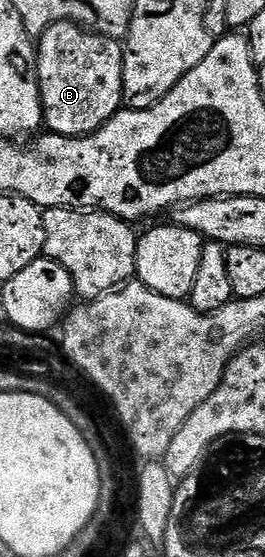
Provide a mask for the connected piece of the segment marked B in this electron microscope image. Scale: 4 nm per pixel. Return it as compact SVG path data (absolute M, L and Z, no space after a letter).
M77 22L50 24L36 47L44 126L67 138L81 138L105 126L124 106L123 67L124 47L117 39L94 34Z

